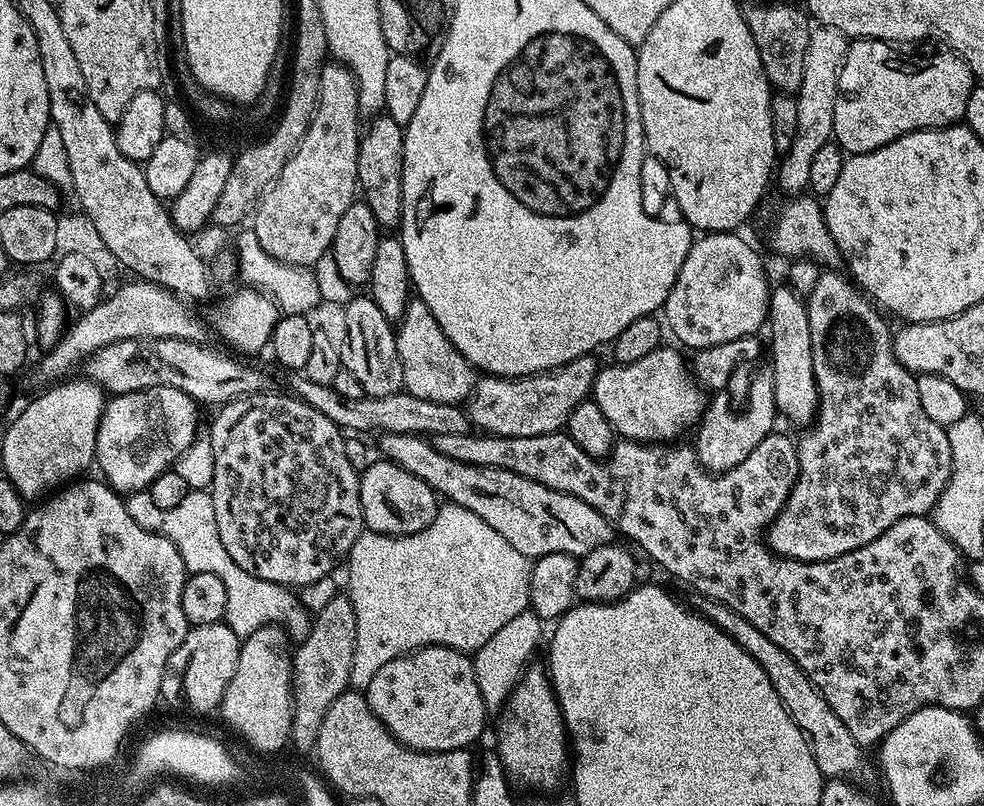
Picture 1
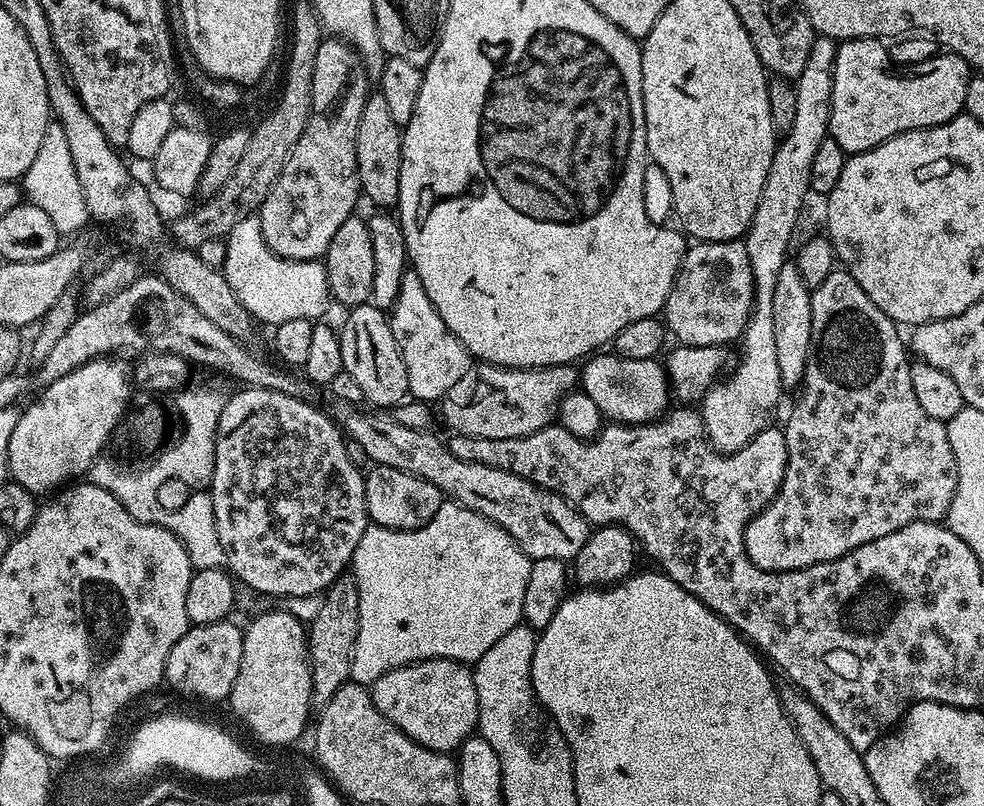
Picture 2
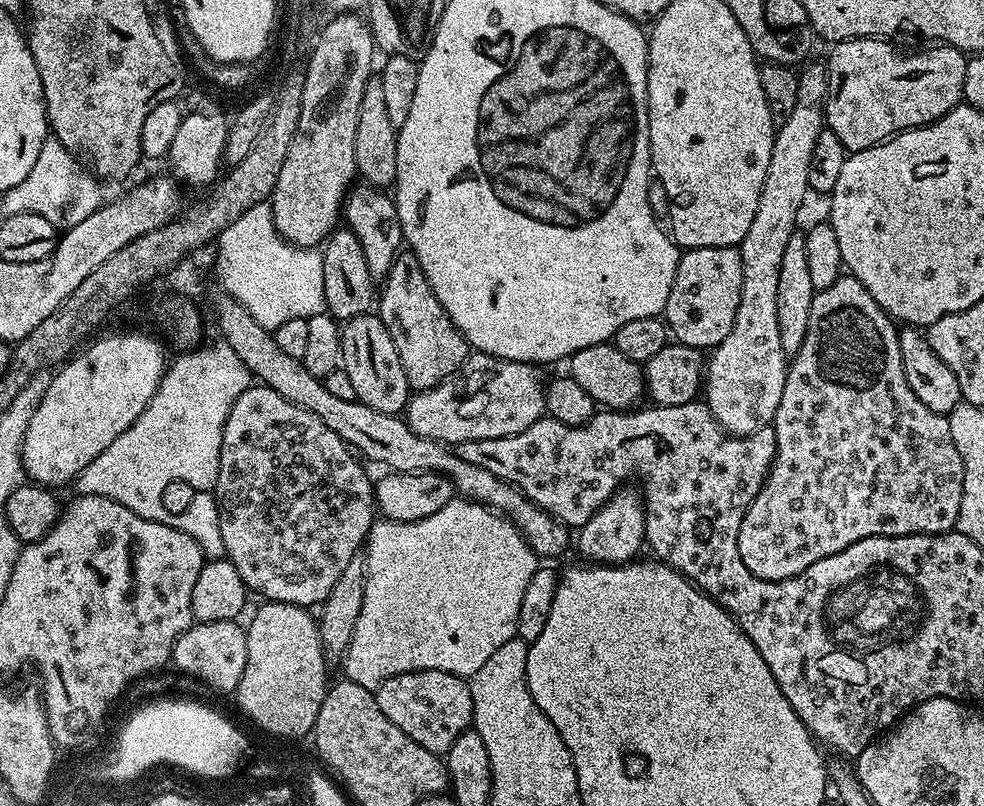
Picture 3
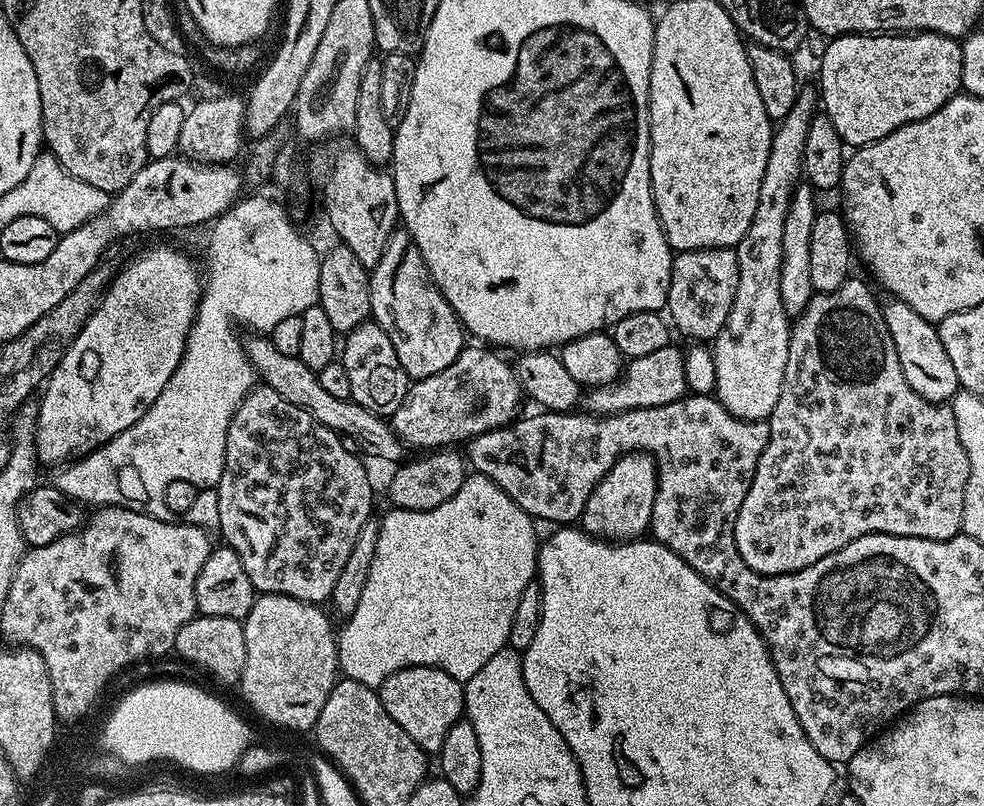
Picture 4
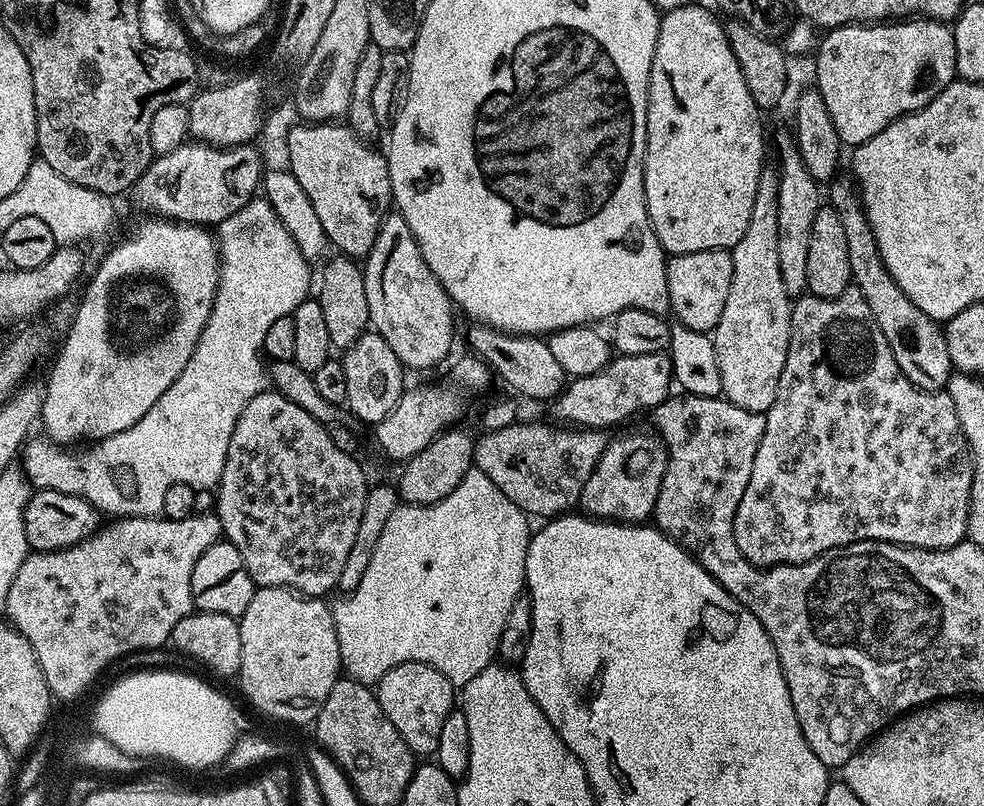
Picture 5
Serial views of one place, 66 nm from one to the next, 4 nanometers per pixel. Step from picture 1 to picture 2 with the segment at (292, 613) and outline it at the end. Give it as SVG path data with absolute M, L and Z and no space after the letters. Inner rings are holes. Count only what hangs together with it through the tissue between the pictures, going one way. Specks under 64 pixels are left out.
M194 384L175 393L176 408L184 419L180 437L173 444L165 443L155 453L156 461L149 468L131 468L128 464L101 458L88 469L86 480L89 484L102 486L102 490L110 490L110 494L114 494L114 498L118 498L118 502L122 502L126 511L140 524L157 524L173 532L187 546L193 569L224 568L224 547L216 533L216 517L211 514L199 516L193 510L171 512L160 501L162 482L180 480L188 485L188 476L192 476L192 472L200 472L200 468L196 468L196 460L200 460L200 464L204 464L204 460L216 460L216 431L222 418L226 392L220 388L203 388L200 384ZM188 460L192 460L192 464L188 464ZM188 468L192 468L192 472L188 472Z

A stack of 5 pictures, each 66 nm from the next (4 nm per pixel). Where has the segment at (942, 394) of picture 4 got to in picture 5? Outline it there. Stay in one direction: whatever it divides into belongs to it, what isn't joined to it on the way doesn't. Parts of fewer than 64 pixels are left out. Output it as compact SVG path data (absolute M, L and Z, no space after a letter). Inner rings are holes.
M837 175L831 181L826 196L830 199L830 207L842 218L842 226L846 233L846 250L850 253L850 270L852 284L866 298L870 306L870 314L874 314L874 322L878 322L878 330L886 334L886 342L894 354L894 362L898 362L898 370L927 392L943 392L947 389L948 380L954 374L950 350L946 346L944 328L935 320L931 320L894 282L890 270L882 262L882 254L878 250L878 242L874 238L874 230L870 226L868 216L864 212L862 193L851 175Z

